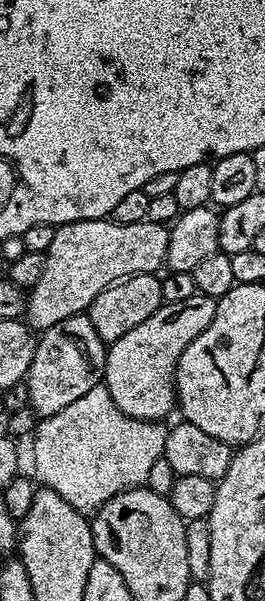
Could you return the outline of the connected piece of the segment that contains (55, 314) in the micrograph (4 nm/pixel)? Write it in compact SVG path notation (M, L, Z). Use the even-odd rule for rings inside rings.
M111 218L59 225L54 242L43 253L40 277L26 296L27 323L36 330L49 328L62 322L62 318L87 313L94 298L117 280L143 272L159 273L165 267L168 234L165 225L149 219L133 225L122 225Z

